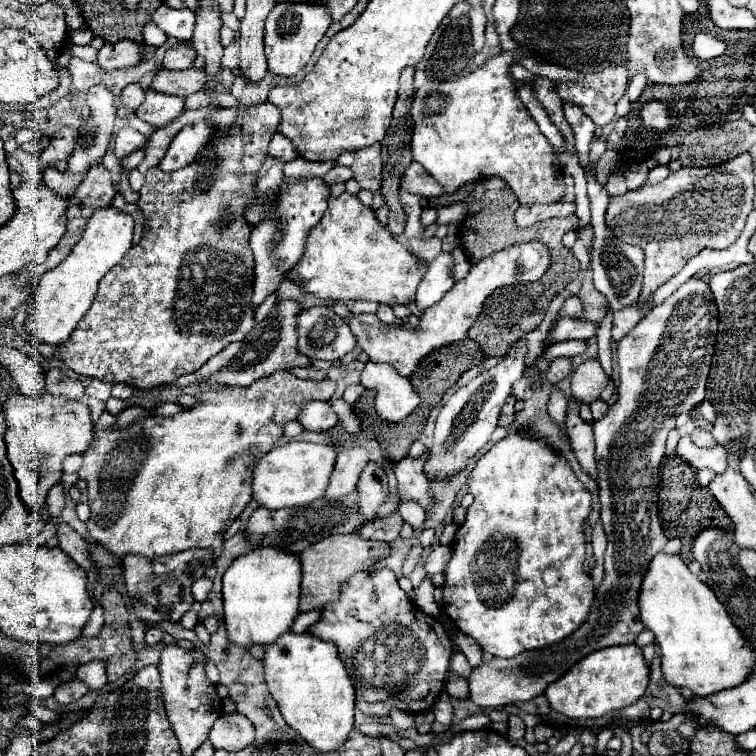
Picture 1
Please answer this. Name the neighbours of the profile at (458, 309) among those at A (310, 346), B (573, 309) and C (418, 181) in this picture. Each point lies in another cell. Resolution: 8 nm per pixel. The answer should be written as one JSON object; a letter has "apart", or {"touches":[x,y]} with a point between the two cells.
{"A":{"touches":[350,330]},"B":"apart","C":"apart"}

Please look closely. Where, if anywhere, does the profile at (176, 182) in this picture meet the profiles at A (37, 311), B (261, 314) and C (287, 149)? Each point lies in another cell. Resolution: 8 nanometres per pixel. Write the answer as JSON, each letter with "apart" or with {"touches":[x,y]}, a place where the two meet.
{"A":{"touches":[94,297]},"B":{"touches":[253,317]},"C":{"touches":[269,142]}}

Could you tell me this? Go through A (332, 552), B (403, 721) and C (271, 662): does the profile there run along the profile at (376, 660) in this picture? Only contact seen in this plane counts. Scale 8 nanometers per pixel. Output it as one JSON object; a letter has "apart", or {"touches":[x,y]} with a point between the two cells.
{"A":{"touches":[341,585]},"B":{"touches":[399,709]},"C":{"touches":[340,660]}}

